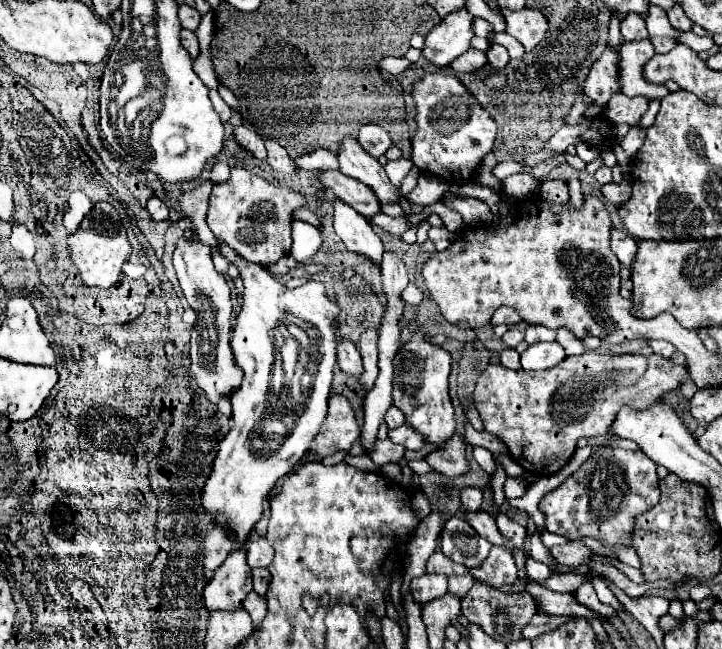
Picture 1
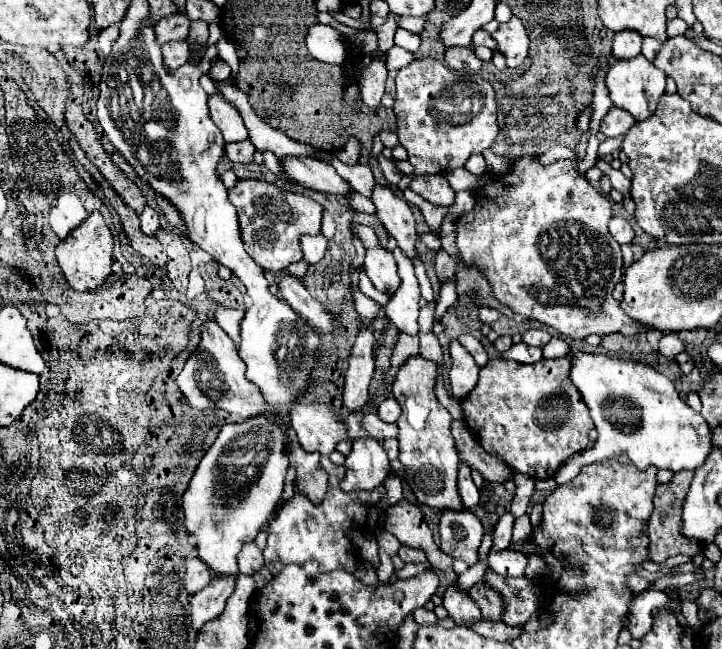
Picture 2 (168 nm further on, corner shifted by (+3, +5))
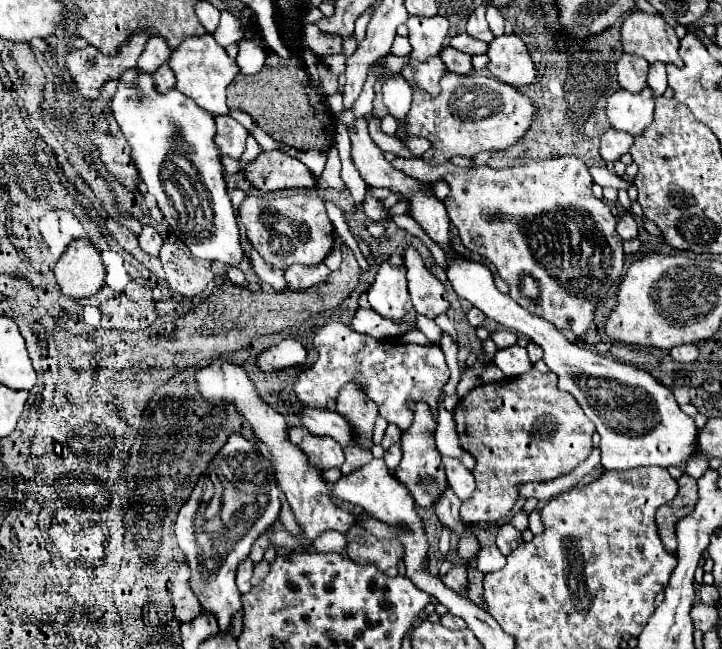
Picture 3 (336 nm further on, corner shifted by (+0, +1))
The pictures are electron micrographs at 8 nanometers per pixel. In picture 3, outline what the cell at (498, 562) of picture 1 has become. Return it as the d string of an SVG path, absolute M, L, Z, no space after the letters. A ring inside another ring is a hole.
M503 524L497 532L497 546L501 550L501 554L509 554L515 550L515 546L519 546L521 540L521 532L513 526L513 524Z

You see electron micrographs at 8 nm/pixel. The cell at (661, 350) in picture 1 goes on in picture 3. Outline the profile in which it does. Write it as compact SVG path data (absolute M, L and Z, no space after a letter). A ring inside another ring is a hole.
M681 344L681 346L671 348L669 354L677 362L695 362L697 356L699 356L699 350L697 350L695 344Z

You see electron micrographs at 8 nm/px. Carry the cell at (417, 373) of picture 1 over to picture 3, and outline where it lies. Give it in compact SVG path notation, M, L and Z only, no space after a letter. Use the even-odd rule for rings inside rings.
M417 402L413 406L413 412L415 412L413 424L409 426L409 430L403 432L403 438L400 440L401 448L403 448L403 460L397 466L393 476L409 490L415 504L433 506L437 502L437 498L445 492L445 486L449 486L445 470L441 466L441 454L437 452L435 438L433 438L437 422L433 420L433 414L431 414L429 406L425 406L425 402Z

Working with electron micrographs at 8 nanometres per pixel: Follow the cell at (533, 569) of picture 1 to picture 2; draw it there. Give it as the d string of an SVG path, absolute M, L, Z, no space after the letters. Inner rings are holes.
M516 550L490 552L488 564L498 574L504 574L504 576L524 576L524 570L528 566L528 558L524 554L518 554Z

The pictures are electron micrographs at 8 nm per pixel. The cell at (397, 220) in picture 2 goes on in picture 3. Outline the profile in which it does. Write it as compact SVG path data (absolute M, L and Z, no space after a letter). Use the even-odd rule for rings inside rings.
M409 246L405 250L405 268L407 268L407 282L409 282L409 296L417 314L427 318L437 318L449 310L449 300L445 286L425 268L419 252Z

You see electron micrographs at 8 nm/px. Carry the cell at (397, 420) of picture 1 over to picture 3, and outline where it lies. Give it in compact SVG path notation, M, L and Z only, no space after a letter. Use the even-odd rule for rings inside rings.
M389 424L387 426L387 432L385 432L385 438L383 438L383 442L381 442L381 446L383 446L383 450L389 450L393 444L397 444L401 440L401 432L399 432L399 428L397 426L393 426L393 424Z

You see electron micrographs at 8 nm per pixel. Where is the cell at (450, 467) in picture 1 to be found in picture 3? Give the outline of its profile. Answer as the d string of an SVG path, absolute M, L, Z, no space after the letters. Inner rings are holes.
M593 446L591 454L587 460L583 460L571 474L567 476L559 476L555 480L549 480L549 482L529 482L529 484L523 484L519 488L519 494L523 498L537 498L537 500L551 500L553 496L565 492L565 490L571 490L573 486L577 486L587 474L591 474L597 466L599 466L599 458L601 458L601 452L597 446Z

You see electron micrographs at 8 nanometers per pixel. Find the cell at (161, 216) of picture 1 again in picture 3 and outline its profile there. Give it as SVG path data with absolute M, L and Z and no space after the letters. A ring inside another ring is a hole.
M143 226L143 232L139 234L139 246L141 246L141 250L147 252L149 256L157 256L161 244L163 244L163 238L151 226Z

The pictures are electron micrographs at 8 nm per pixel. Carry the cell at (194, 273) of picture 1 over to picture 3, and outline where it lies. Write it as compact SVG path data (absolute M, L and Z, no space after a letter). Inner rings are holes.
M215 360L207 368L199 370L195 378L199 382L199 392L201 392L203 398L207 398L207 400L217 400L217 398L231 400L235 404L237 412L251 422L255 436L261 440L261 444L265 444L269 448L269 452L273 456L273 466L275 466L275 472L277 472L275 474L277 484L283 490L283 494L285 494L285 498L287 498L303 534L299 538L291 536L285 530L285 526L277 520L275 526L273 526L273 532L269 532L269 544L271 546L283 548L287 554L293 554L293 552L297 552L297 548L303 548L303 546L311 544L315 538L319 538L327 530L347 532L355 524L353 514L349 514L345 510L339 510L337 504L333 504L333 500L329 500L329 486L323 480L321 472L317 468L313 468L309 464L309 460L305 458L305 454L289 442L283 414L275 412L271 406L267 406L259 398L259 394L253 388L253 382L247 378L247 372L241 366L231 364L227 360Z

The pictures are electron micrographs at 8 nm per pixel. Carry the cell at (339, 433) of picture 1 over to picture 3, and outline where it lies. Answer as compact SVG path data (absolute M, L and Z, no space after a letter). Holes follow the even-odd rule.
M297 426L297 428L289 430L289 440L297 448L301 448L305 452L305 456L309 458L309 464L313 464L319 470L339 468L345 462L343 448L337 446L337 442L333 442L333 438L313 436L305 428Z

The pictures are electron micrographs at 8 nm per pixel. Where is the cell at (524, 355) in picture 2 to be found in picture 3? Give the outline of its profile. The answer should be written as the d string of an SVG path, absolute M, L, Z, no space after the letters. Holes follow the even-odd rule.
M509 346L505 350L499 350L495 354L495 364L497 368L503 370L503 374L507 378L511 376L519 376L519 374L525 374L529 368L531 368L531 362L529 362L529 356L527 356L527 350L521 348L521 346Z

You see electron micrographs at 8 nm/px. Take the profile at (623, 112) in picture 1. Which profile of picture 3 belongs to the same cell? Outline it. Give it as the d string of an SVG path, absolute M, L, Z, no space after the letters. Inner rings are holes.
M611 128L601 138L599 154L605 162L617 162L623 154L629 152L631 146L633 146L633 138L627 132L619 132Z

